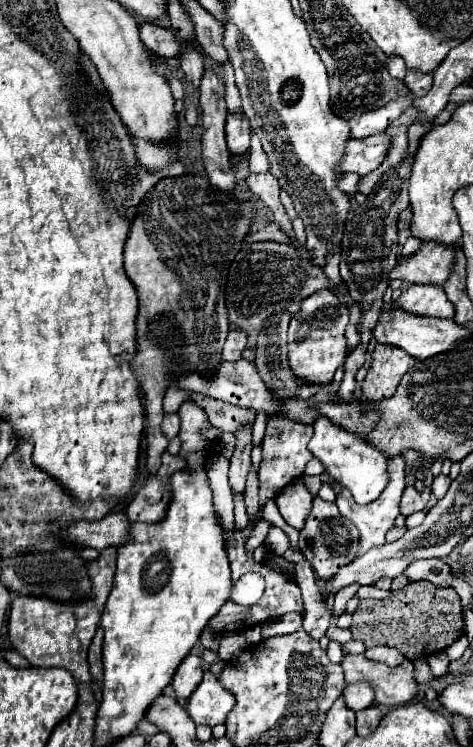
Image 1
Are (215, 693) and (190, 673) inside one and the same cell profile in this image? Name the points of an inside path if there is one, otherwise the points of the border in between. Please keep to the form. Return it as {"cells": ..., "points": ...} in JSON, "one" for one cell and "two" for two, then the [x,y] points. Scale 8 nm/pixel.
{"cells":"two","points":[[184,703],[188,700],[188,695],[191,695],[192,691],[195,691],[195,688],[199,685],[200,679],[203,679],[203,674],[205,671]]}

